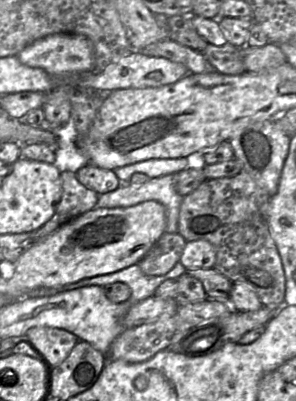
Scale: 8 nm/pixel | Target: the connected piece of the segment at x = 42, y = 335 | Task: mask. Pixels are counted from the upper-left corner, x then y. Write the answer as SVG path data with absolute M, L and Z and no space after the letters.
M51 327L31 328L27 331L26 338L55 366L61 364L79 342L74 334Z

